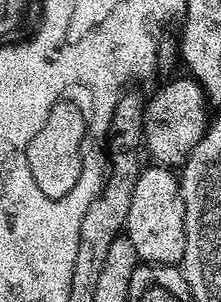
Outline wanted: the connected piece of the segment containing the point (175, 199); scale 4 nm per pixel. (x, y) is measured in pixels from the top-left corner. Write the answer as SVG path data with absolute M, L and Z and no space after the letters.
M143 167L132 193L124 236L131 240L139 261L174 266L184 254L184 198L179 177L169 167Z

